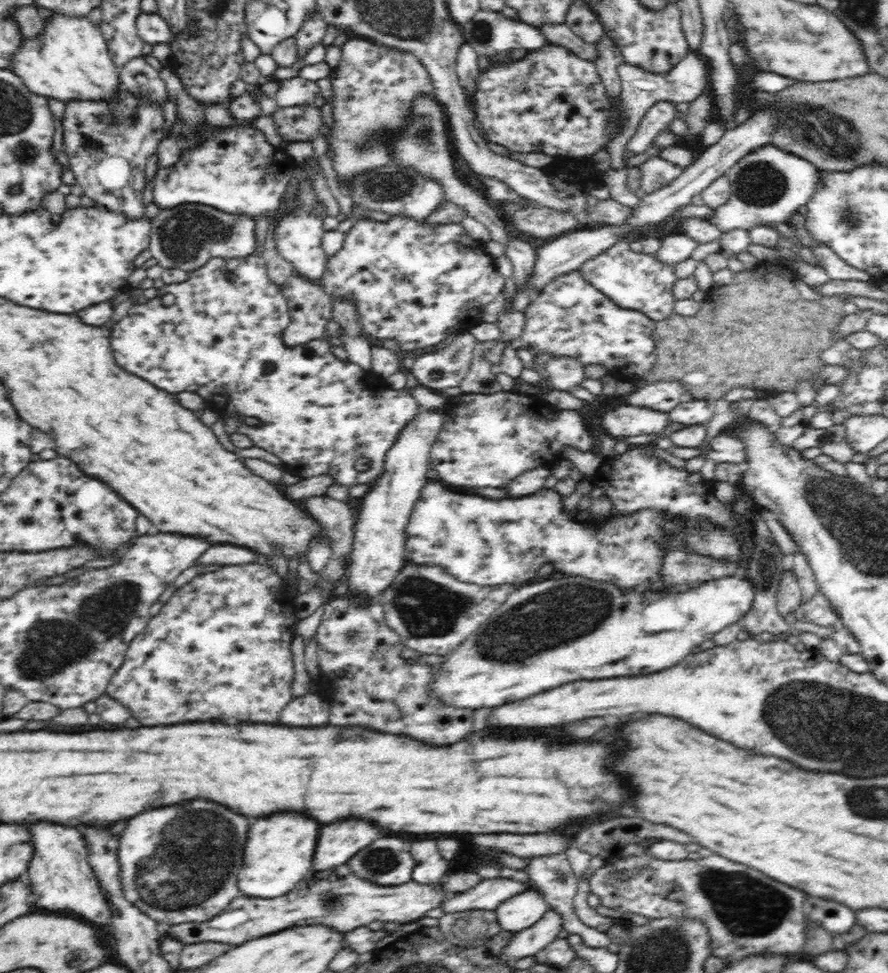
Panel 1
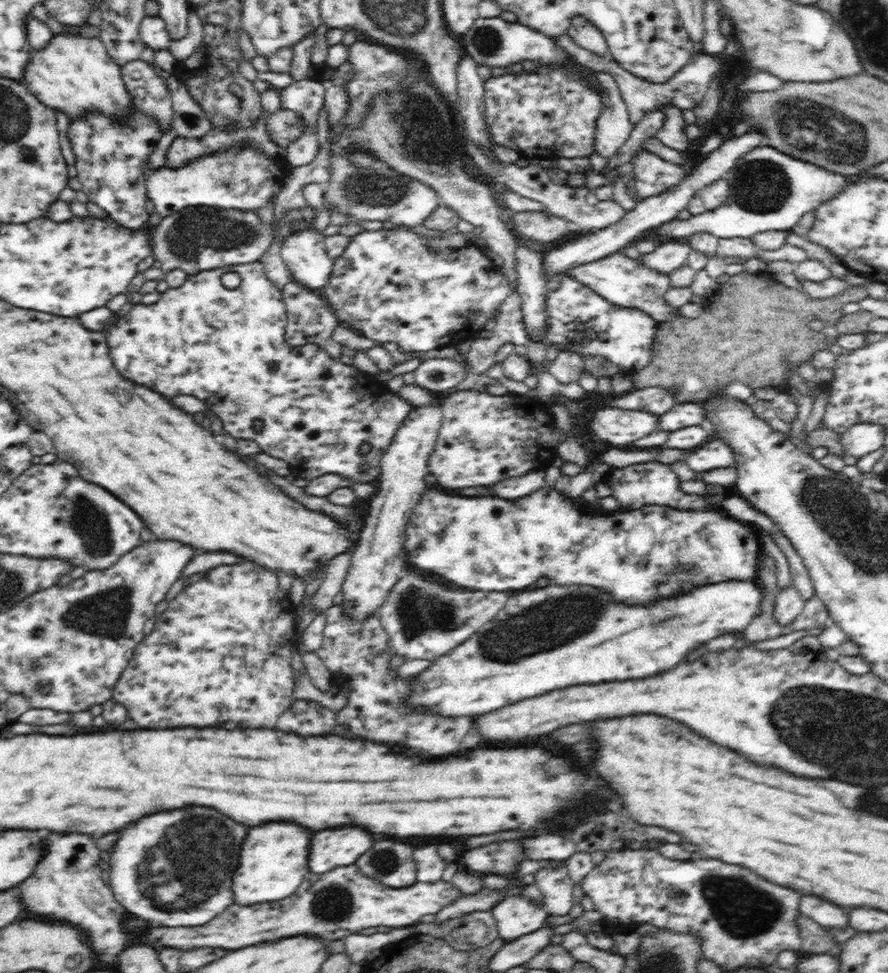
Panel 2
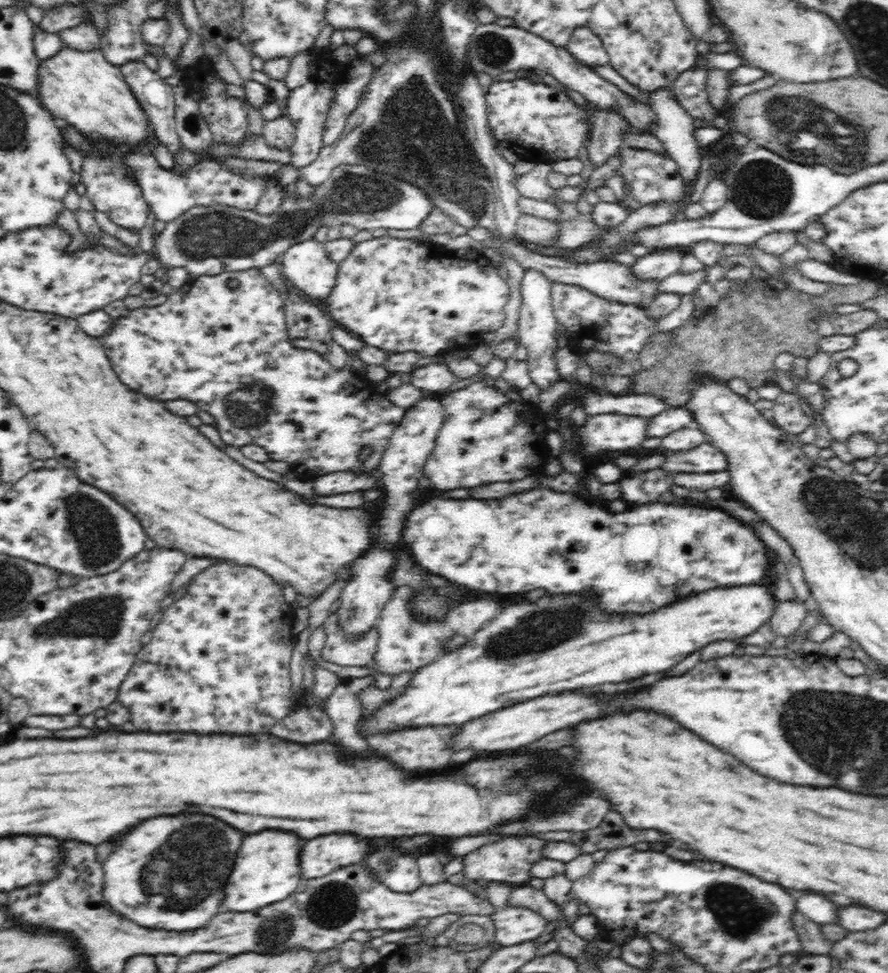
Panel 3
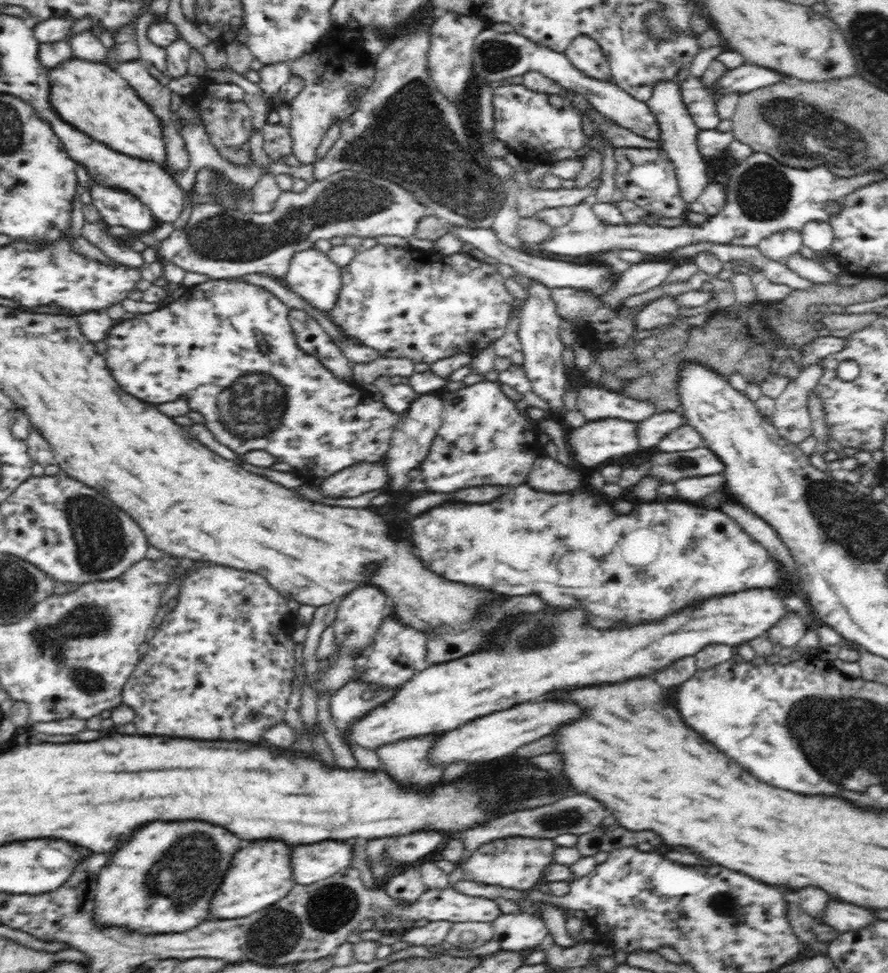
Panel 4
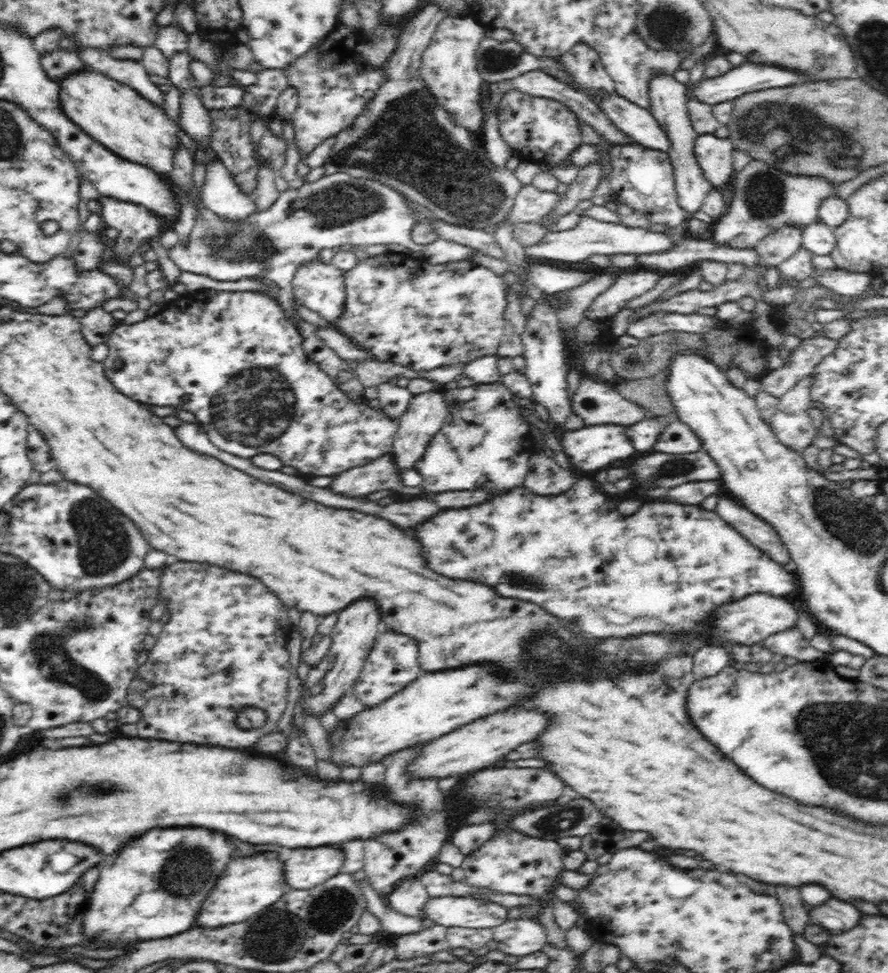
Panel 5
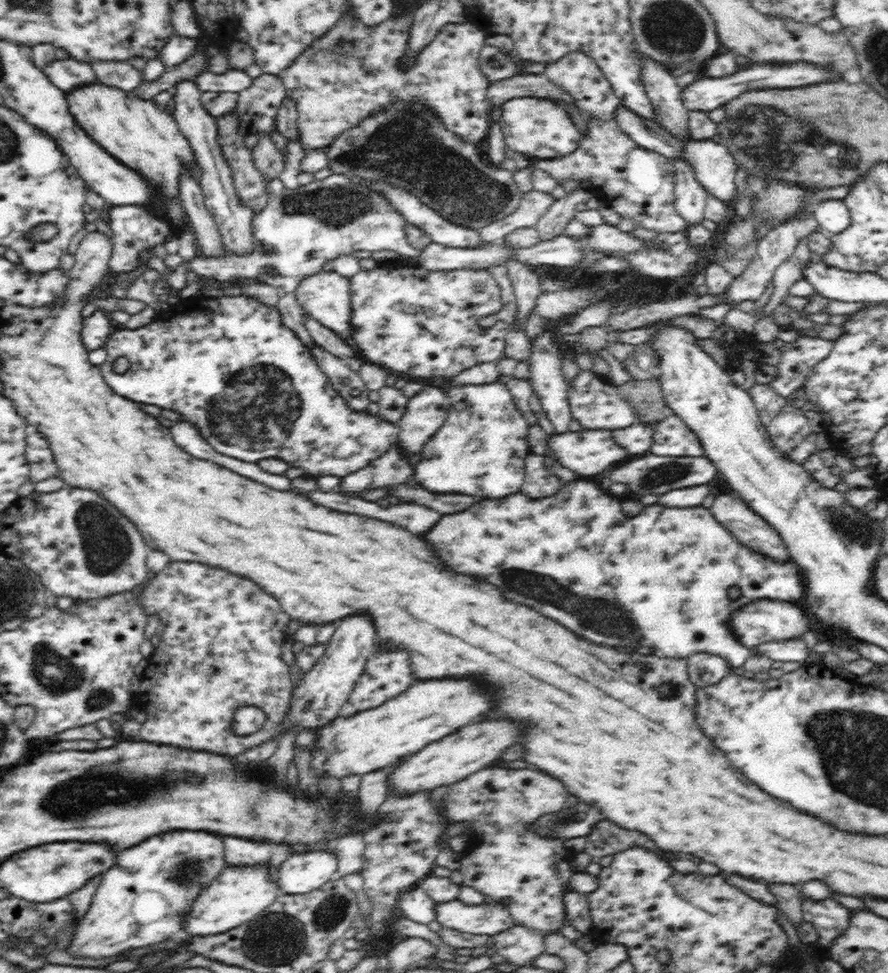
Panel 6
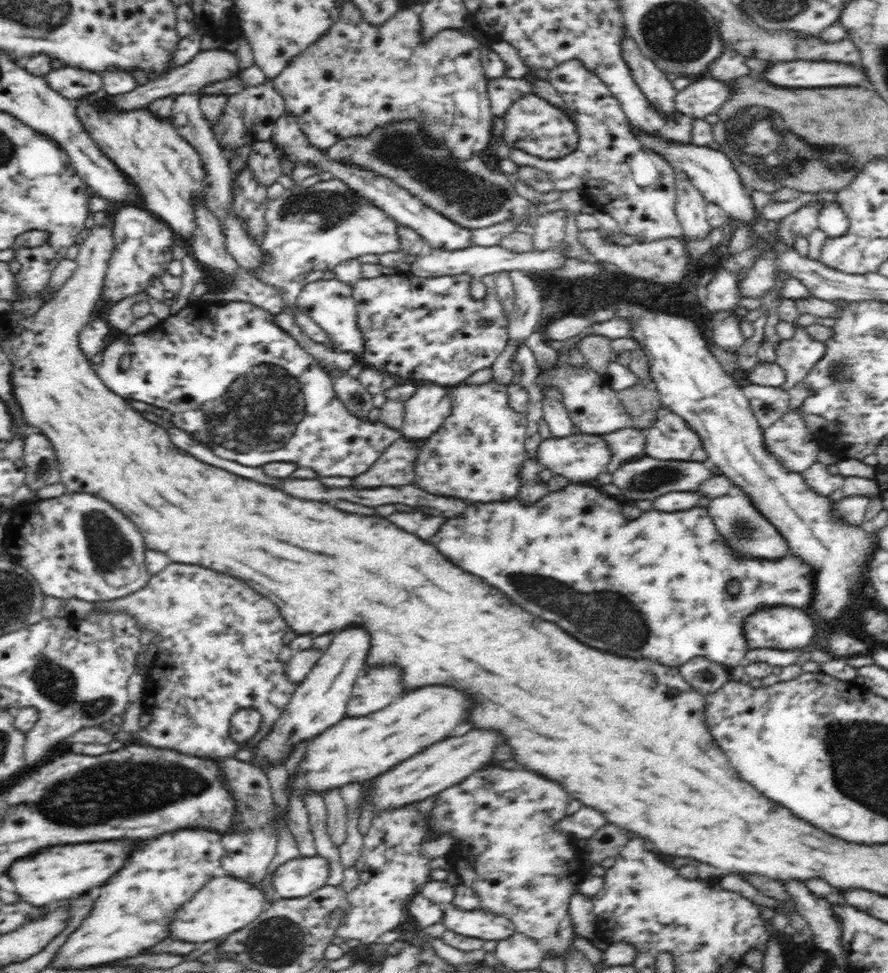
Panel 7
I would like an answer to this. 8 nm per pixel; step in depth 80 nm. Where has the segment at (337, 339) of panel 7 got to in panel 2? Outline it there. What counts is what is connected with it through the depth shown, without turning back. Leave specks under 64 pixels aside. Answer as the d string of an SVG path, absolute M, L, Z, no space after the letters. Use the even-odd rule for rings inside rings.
M313 226L284 238L282 257L293 280L310 290L324 292L334 260L326 254L325 236Z

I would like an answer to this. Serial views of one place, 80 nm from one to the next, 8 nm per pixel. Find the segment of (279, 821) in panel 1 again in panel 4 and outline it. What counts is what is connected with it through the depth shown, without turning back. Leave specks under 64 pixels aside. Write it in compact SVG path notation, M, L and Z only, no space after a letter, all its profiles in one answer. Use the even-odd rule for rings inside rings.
M283 840L276 842L252 842L248 848L242 848L232 864L228 867L220 888L216 889L216 896L210 903L210 916L208 920L230 920L230 918L244 918L250 916L259 910L265 909L267 906L278 904L288 893L289 890L296 885L293 881L291 867L291 848Z

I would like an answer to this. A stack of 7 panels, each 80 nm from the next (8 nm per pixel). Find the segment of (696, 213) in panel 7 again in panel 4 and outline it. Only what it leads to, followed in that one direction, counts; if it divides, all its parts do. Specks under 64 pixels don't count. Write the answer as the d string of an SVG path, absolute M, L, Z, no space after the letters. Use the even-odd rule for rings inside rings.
M678 81L658 82L654 86L651 98L645 103L656 117L660 129L661 149L666 152L668 159L675 168L682 200L689 207L692 202L699 200L704 188L709 184L704 158L700 155L698 146L698 138L702 131L696 126L692 115L684 104Z

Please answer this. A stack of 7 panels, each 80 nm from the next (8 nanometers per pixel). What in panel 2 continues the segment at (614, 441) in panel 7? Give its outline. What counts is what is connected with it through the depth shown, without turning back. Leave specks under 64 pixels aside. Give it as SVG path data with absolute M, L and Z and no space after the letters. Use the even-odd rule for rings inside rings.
M702 401L677 403L664 414L659 415L657 430L674 432L688 426L698 426L705 419Z

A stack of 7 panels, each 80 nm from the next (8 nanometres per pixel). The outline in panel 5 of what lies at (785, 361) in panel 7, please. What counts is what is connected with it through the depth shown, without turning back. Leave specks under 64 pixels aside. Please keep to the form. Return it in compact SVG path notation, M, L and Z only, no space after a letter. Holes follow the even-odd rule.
M822 336L801 340L797 348L790 353L788 362L768 371L760 378L761 388L776 398L784 396L792 386L799 384L804 376L813 374L817 364L832 354L837 346L838 340Z

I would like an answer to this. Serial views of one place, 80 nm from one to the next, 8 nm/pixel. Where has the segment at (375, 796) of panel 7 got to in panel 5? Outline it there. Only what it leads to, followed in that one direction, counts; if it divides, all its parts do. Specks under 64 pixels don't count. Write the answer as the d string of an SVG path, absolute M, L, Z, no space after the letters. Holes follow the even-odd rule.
M532 710L496 712L492 716L480 718L468 726L462 726L426 744L418 754L418 758L412 762L408 774L412 778L436 778L436 780L442 780L448 776L460 778L462 774L482 770L480 766L492 766L496 760L506 756L516 746L524 742L532 742L546 726L548 726L548 718L540 712L532 712Z

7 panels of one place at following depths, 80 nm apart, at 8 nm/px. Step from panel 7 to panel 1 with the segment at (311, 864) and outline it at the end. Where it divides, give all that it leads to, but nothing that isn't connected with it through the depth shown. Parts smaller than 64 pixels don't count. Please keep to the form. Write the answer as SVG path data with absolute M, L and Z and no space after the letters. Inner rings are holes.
M342 820L324 826L318 837L312 870L324 871L346 864L378 836L380 828L364 820Z

